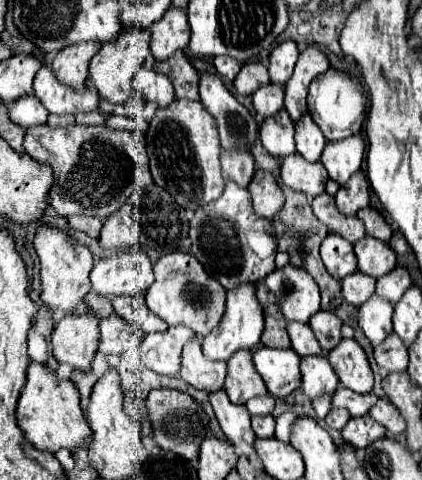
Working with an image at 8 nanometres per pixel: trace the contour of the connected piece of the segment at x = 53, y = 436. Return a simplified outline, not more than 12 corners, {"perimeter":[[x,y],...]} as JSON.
{"perimeter":[[31,361],[17,425],[39,451],[93,435],[71,381]]}

